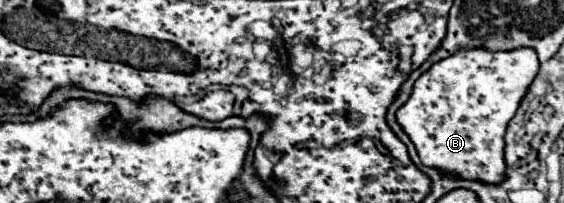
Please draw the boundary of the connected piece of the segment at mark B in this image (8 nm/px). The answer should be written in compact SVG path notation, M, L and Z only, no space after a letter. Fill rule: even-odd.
M521 46L503 52L491 52L487 48L459 48L451 56L435 62L425 74L421 74L415 80L409 100L397 110L395 116L403 132L415 144L419 158L425 166L435 166L441 172L457 174L461 178L497 184L505 174L503 134L507 122L517 112L537 72L539 72L539 58L533 48Z

